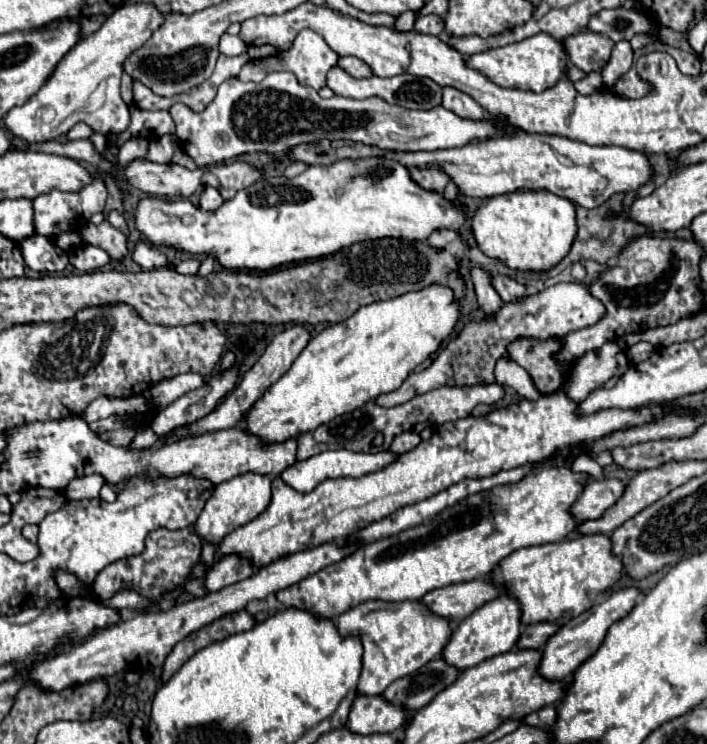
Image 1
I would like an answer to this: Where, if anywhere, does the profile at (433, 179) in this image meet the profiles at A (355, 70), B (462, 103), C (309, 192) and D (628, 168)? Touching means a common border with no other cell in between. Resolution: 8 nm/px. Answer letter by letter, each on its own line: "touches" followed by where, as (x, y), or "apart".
A: apart
B: apart
C: touches (421, 186)
D: touches (435, 168)

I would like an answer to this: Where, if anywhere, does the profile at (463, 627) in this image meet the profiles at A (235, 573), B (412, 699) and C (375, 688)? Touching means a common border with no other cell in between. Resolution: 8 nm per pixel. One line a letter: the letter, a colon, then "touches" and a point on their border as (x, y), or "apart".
A: apart
B: touches (449, 663)
C: touches (447, 641)

